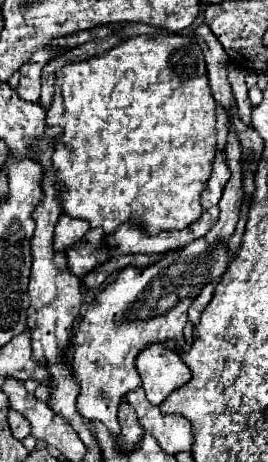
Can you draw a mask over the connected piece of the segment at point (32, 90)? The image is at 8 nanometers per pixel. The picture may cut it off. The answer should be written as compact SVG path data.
M43 51L33 53L33 57L19 69L21 73L21 81L17 87L17 93L23 101L31 101L37 103L39 101L39 93L41 93L41 69L45 67L45 63L49 61L49 55L43 55Z

